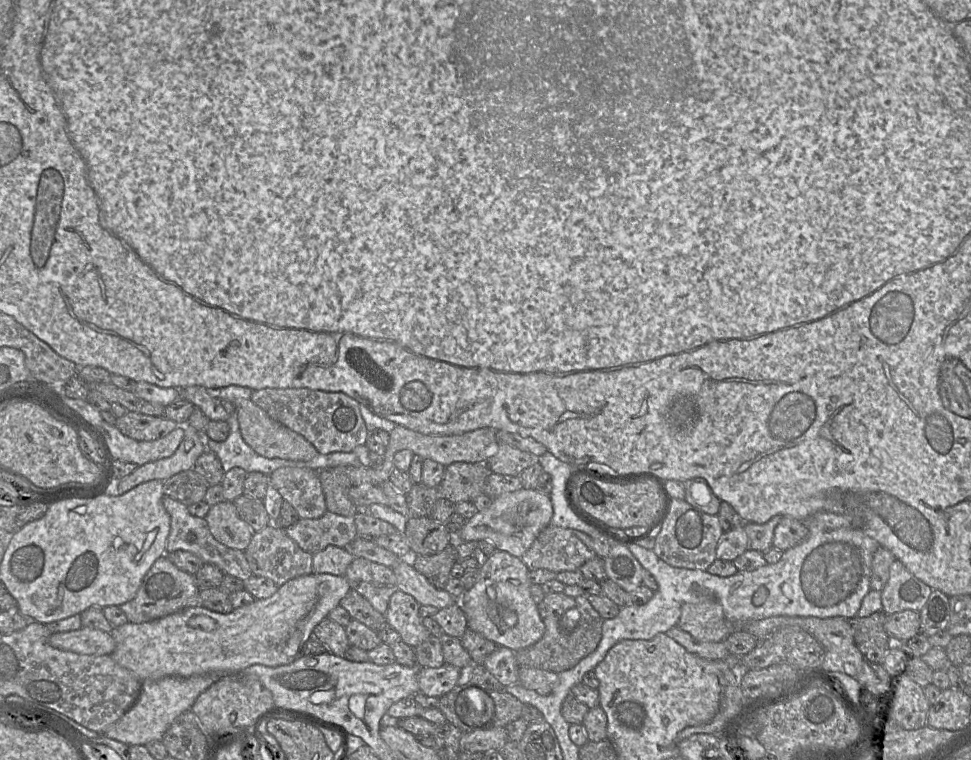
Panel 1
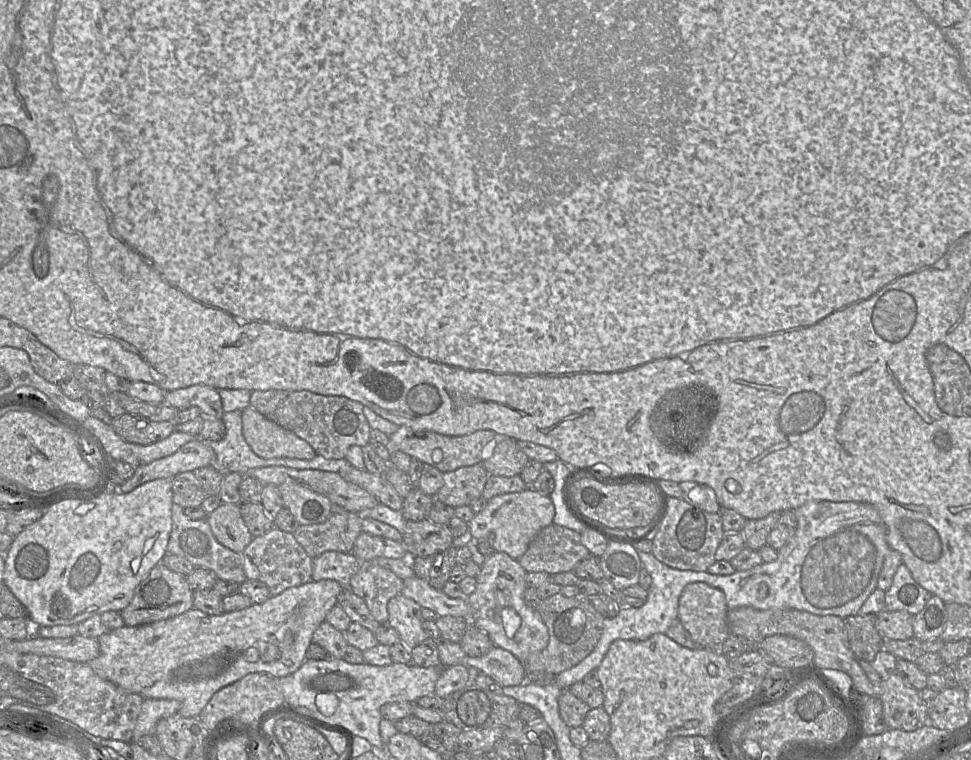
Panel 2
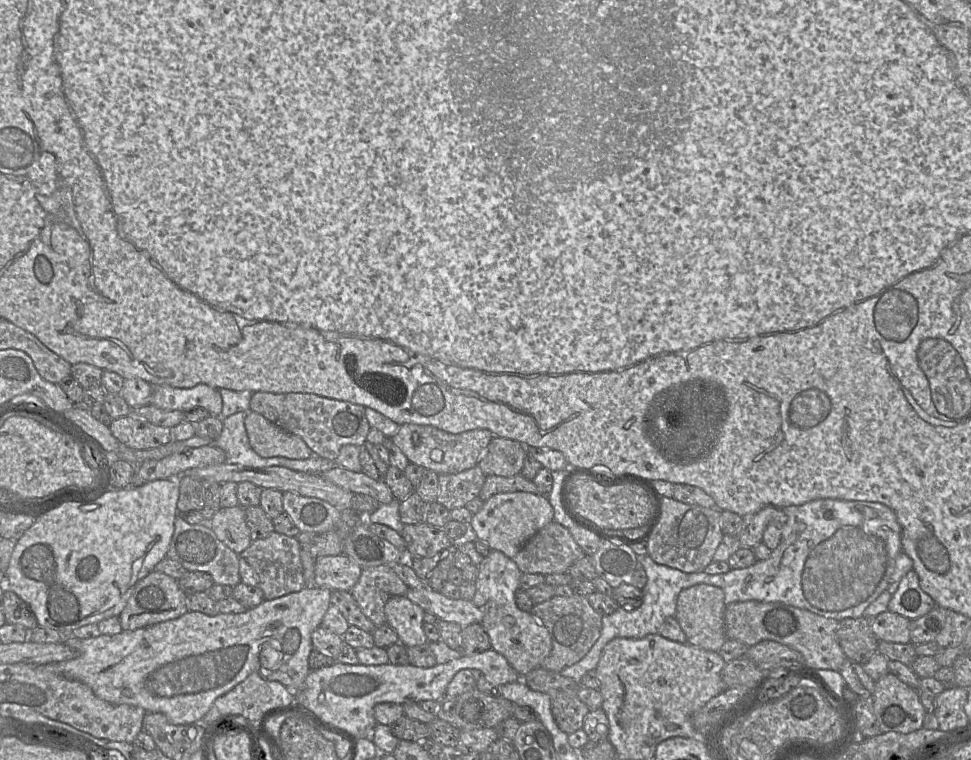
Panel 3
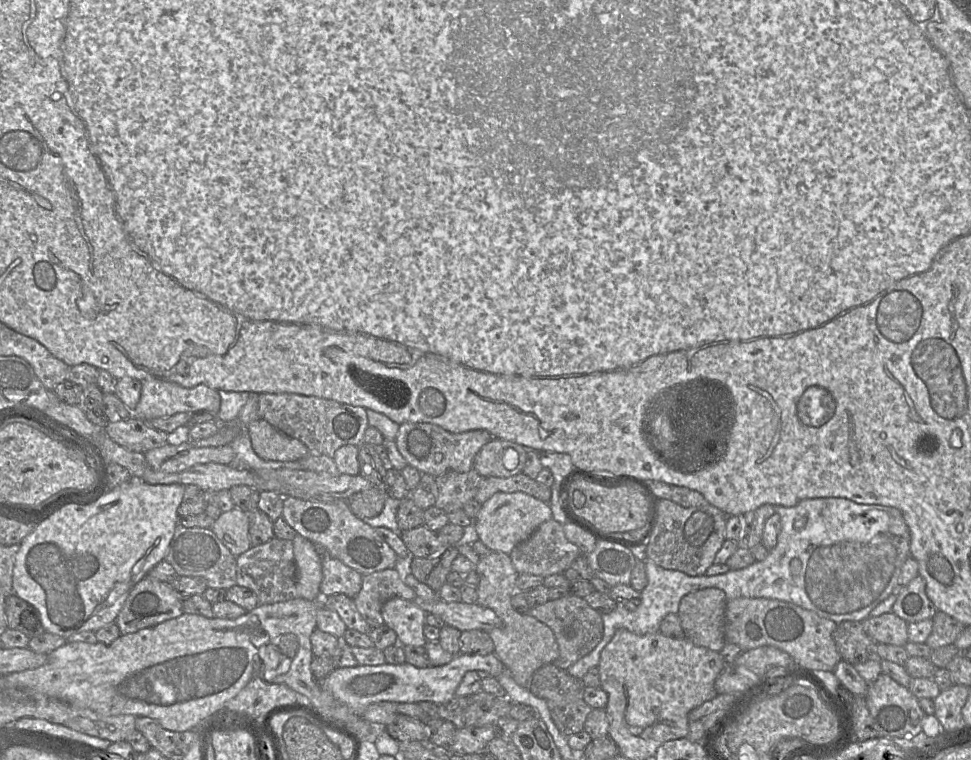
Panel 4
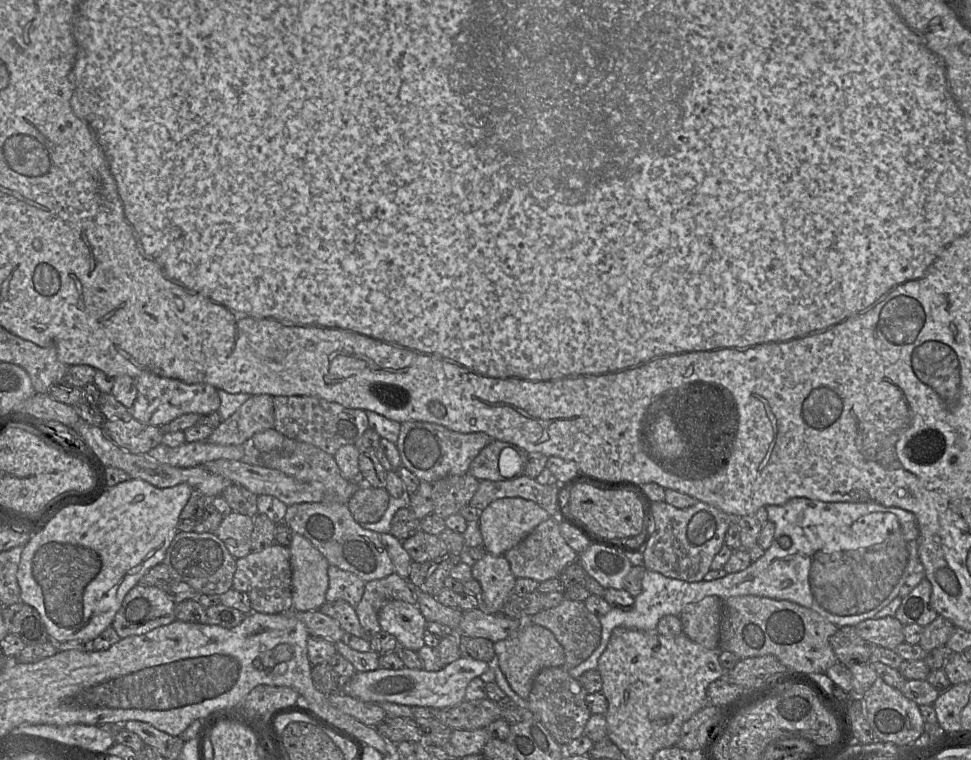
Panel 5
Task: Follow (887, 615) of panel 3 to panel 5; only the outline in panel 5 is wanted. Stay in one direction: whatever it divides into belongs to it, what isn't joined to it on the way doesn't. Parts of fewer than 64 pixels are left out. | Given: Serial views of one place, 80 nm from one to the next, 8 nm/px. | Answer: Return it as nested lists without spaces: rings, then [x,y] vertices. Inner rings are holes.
[[[896,617],[868,619],[855,626],[857,633],[869,643],[894,650],[904,641],[904,625]]]

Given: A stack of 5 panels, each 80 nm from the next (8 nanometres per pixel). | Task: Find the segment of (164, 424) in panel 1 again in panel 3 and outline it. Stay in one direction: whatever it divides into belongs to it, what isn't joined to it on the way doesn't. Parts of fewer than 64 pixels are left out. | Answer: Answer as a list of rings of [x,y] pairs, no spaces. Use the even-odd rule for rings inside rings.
[[[132,410],[129,415],[112,420],[108,426],[114,437],[120,443],[131,449],[147,450],[157,448],[172,440],[171,428],[157,426],[140,416],[132,415]]]

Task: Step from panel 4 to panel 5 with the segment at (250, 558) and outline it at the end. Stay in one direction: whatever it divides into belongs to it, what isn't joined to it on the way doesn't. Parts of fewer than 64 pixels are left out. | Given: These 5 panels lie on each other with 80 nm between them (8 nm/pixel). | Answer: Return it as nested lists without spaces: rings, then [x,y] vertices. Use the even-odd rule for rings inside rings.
[[[273,543],[259,552],[251,551],[248,555],[238,558],[232,588],[245,592],[250,599],[252,612],[288,613],[292,608],[292,569],[289,547]]]

